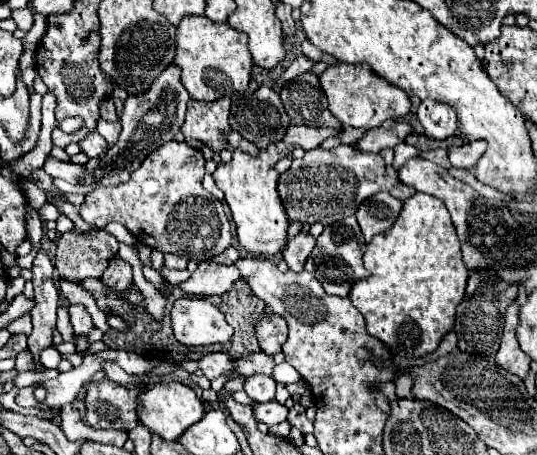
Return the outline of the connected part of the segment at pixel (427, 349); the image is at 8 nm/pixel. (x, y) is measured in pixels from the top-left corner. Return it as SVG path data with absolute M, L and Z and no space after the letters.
M416 193L406 199L396 223L384 235L378 235L368 243L364 253L364 267L370 271L370 275L362 281L356 281L348 297L352 305L364 315L366 331L372 337L380 339L392 351L392 355L408 359L430 355L438 347L442 337L452 329L456 307L464 299L468 281L468 271L462 263L460 241L444 203L424 193Z

